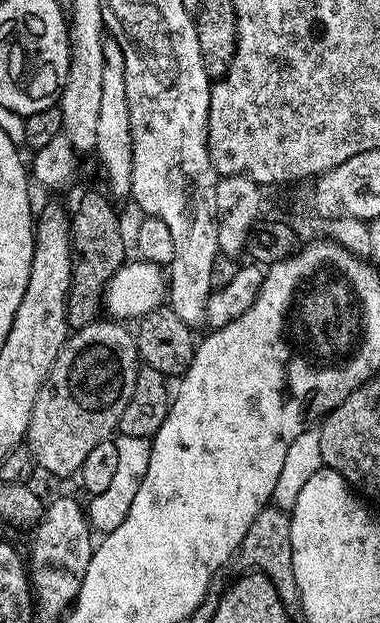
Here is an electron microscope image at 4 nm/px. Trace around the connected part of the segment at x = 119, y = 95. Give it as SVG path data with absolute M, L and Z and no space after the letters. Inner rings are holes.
M107 36L102 42L104 47L104 76L100 94L100 119L96 119L96 143L93 150L98 153L102 173L106 176L105 188L111 198L130 197L132 183L132 123L128 115L128 87L126 86L126 64L120 43Z

